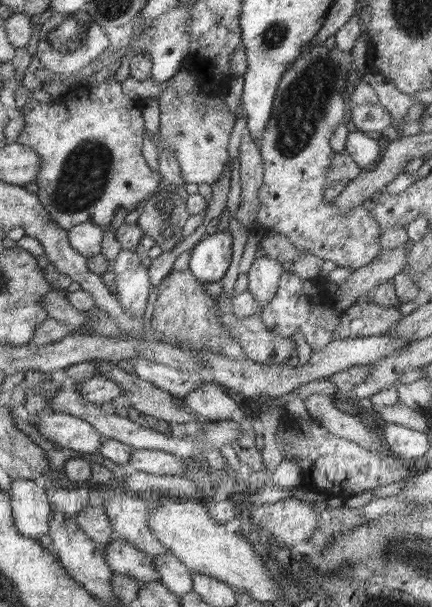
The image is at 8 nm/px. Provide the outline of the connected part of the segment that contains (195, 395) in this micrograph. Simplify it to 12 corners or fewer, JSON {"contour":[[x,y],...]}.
{"contour":[[203,381],[183,397],[204,420],[233,419],[243,406],[225,388]]}

